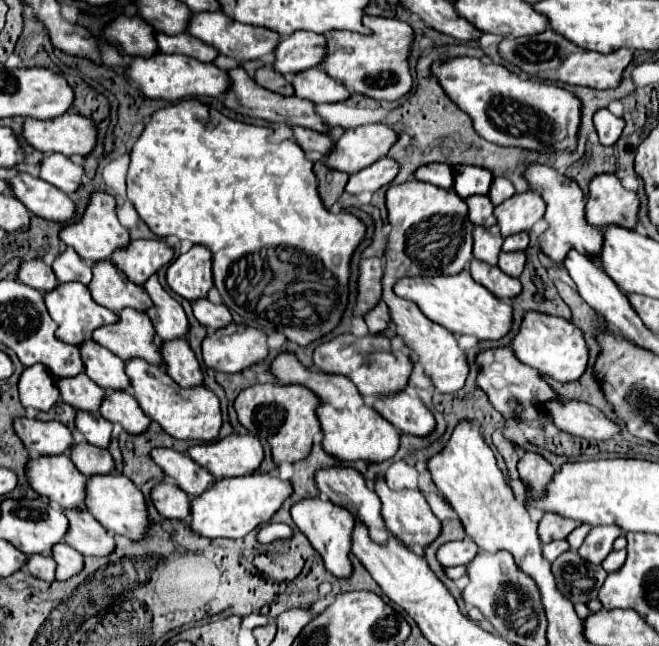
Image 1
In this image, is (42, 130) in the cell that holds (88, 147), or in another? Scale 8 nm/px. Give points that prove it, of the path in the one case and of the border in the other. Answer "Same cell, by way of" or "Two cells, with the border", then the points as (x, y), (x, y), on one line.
Same cell, by way of (41, 132)

